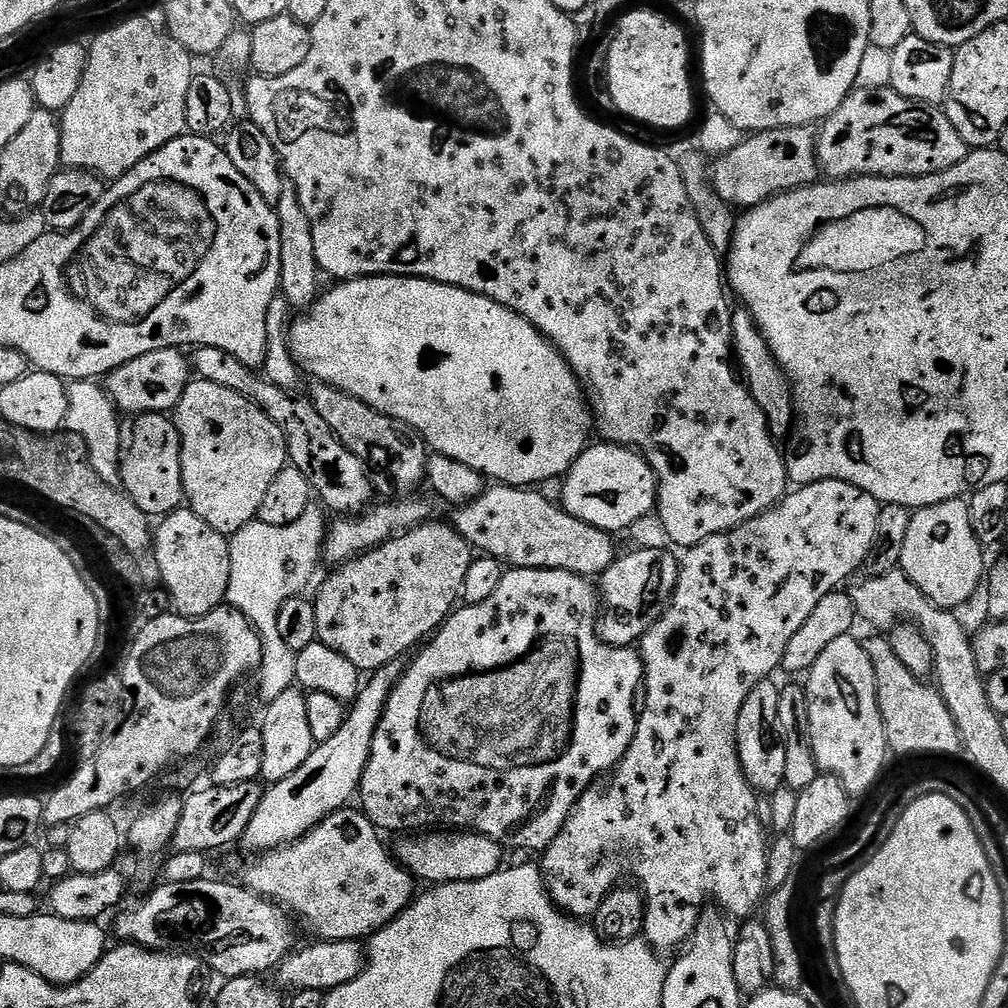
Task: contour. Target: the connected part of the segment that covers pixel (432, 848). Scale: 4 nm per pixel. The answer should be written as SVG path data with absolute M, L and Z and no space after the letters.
M428 830L423 834L412 834L401 839L394 855L417 881L429 880L429 885L470 882L488 878L502 868L500 859L506 855L505 849L490 838L467 830Z

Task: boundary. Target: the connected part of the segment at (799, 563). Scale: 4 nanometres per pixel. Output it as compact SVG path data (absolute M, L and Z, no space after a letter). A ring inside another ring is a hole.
M813 480L797 488L800 488L797 492L789 491L783 500L766 509L762 515L755 516L753 520L739 524L728 532L714 534L706 538L706 542L695 544L683 553L678 582L668 607L638 642L638 651L644 663L644 682L642 707L638 712L634 742L630 742L626 754L611 773L612 781L609 782L608 789L603 792L600 786L593 786L580 795L579 802L573 806L558 838L550 842L550 846L544 849L538 860L544 889L552 903L560 911L575 918L592 918L603 900L621 883L619 880L624 880L627 876L637 880L640 884L636 884L644 900L642 936L648 947L660 954L665 954L664 952L671 948L679 949L691 941L692 931L696 929L701 911L709 902L729 917L737 916L737 921L740 922L747 921L755 913L752 911L761 907L766 896L766 858L770 844L767 839L764 841L764 828L760 825L759 814L756 813L757 793L746 782L738 758L738 714L750 690L754 690L754 686L769 679L773 675L771 672L780 668L782 654L786 654L786 642L790 642L790 638L794 638L794 634L802 627L802 622L810 618L814 606L818 606L818 602L822 602L826 594L837 591L843 585L840 584L843 580L851 581L851 576L863 569L866 554L870 554L870 546L874 542L874 530L878 530L878 514L882 505L877 497L866 494L863 488L849 484L846 480Z

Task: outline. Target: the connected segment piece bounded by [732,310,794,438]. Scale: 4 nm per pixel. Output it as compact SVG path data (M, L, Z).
M736 310L732 313L732 350L739 379L744 381L748 393L766 414L768 429L772 431L773 437L787 437L794 428L792 385L784 377L784 369L776 363L774 353L769 350L767 339L760 332L758 321L747 310Z

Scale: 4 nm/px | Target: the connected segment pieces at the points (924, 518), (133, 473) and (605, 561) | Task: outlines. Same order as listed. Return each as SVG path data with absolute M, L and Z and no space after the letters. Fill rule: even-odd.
M967 499L925 504L912 512L910 530L906 530L906 542L902 542L899 571L908 575L910 582L938 608L960 610L976 591L981 591L986 576L983 551L970 522Z
M142 412L135 417L132 429L127 429L120 453L120 484L125 496L134 502L148 518L163 518L185 503L180 465L180 435L176 425L167 415L159 412Z
M497 483L485 487L484 493L477 500L461 504L455 509L456 531L466 538L477 553L492 556L501 564L513 568L549 568L550 570L566 570L585 578L598 578L613 562L616 561L618 549L613 533L604 532L598 526L590 526L590 522L582 522L564 511L559 503L547 501L538 491L531 487L518 488L510 484Z

